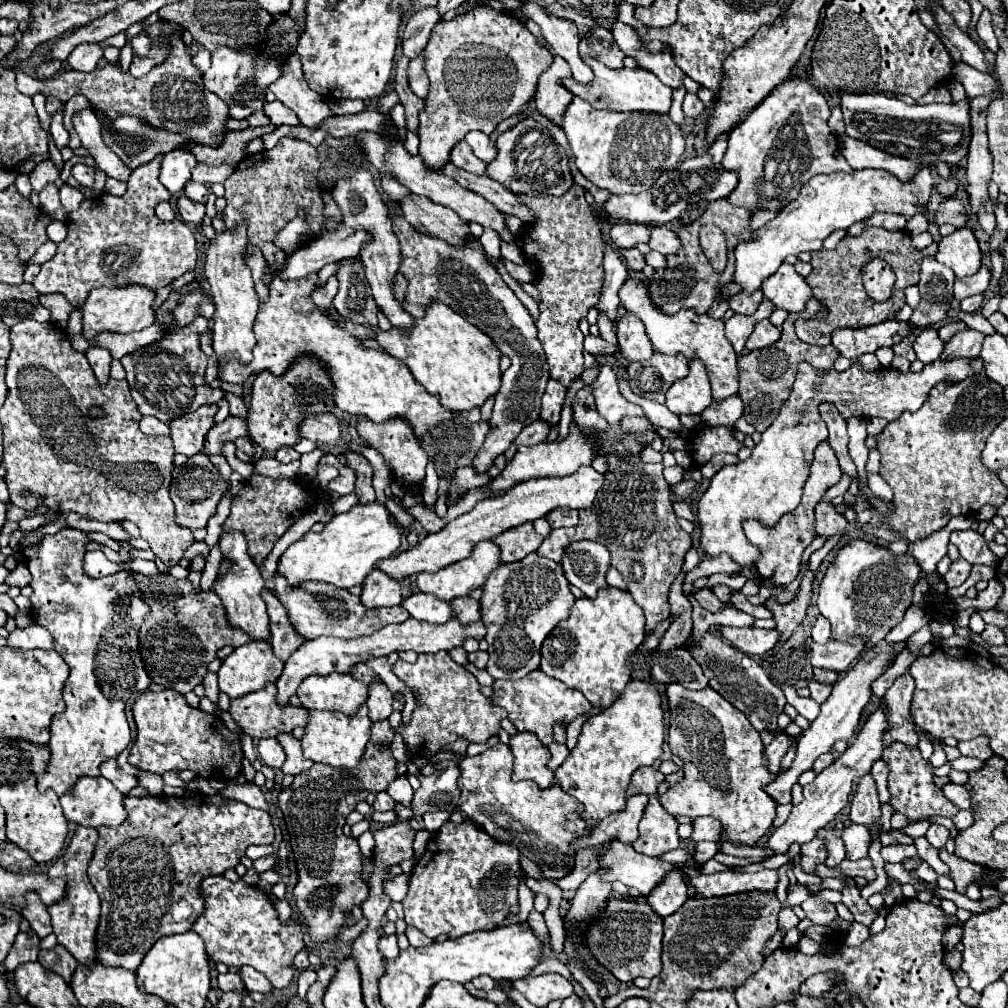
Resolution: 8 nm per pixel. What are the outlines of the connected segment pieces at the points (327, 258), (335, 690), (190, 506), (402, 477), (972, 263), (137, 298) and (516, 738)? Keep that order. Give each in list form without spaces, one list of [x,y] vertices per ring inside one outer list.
[[[339,225],[335,231],[323,231],[315,243],[309,243],[303,251],[295,251],[295,255],[291,255],[287,269],[283,269],[283,279],[301,279],[311,271],[319,271],[327,263],[357,257],[371,237],[373,235],[361,227]]]
[[[311,675],[299,685],[297,695],[309,711],[341,711],[351,717],[367,701],[369,687],[351,675]]]
[[[197,453],[197,455],[189,457],[185,465],[173,469],[171,477],[173,479],[171,479],[169,495],[175,505],[175,523],[181,527],[187,527],[191,531],[205,527],[209,517],[215,515],[217,503],[223,499],[229,483],[219,475],[219,469],[209,461],[209,457],[205,453]]]
[[[357,417],[357,433],[359,437],[373,449],[377,449],[385,461],[389,463],[393,477],[403,485],[403,487],[417,487],[423,483],[425,479],[425,467],[429,463],[429,455],[423,451],[423,447],[419,447],[419,439],[415,435],[415,429],[409,421],[395,417],[389,419],[387,423],[373,423],[367,417]]]
[[[961,227],[955,233],[947,235],[939,243],[939,253],[935,259],[953,269],[957,277],[975,275],[981,267],[979,243],[969,227]]]
[[[123,287],[123,289],[95,289],[87,295],[85,305],[81,307],[83,315],[83,337],[93,341],[103,331],[113,333],[133,333],[155,323],[155,313],[151,309],[155,301],[155,291],[147,291],[145,287]]]
[[[515,733],[511,737],[511,753],[513,753],[513,779],[531,779],[539,787],[549,787],[553,783],[553,773],[547,769],[549,749],[539,743],[537,735],[531,733]]]

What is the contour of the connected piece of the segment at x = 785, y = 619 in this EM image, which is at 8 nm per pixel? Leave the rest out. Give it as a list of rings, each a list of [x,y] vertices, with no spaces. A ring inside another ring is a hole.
[[[807,569],[807,571],[805,571],[805,577],[803,577],[803,581],[801,581],[799,597],[797,597],[795,601],[791,601],[791,603],[787,603],[787,605],[781,605],[781,603],[777,603],[777,601],[773,601],[773,599],[767,599],[765,607],[773,611],[773,619],[777,621],[775,631],[781,633],[779,645],[781,645],[783,641],[787,641],[787,639],[791,637],[791,633],[801,625],[801,621],[803,621],[803,617],[805,617],[805,611],[807,611],[807,607],[809,607],[809,603],[811,603],[813,581],[815,581],[815,577],[813,577],[813,573]]]

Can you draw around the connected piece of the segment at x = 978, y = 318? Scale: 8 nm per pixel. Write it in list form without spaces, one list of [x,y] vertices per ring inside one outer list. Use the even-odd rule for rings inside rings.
[[[949,309],[947,311],[947,317],[949,319],[957,319],[963,321],[968,328],[978,330],[986,335],[991,335],[995,332],[995,329],[980,313],[965,313],[960,309]]]

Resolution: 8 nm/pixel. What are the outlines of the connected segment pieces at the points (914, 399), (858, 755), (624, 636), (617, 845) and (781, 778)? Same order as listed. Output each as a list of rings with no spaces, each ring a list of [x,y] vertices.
[[[955,359],[955,361],[935,361],[927,363],[919,373],[901,373],[895,369],[879,369],[867,371],[859,361],[847,371],[835,369],[815,369],[809,363],[799,363],[799,373],[793,383],[791,395],[787,403],[783,403],[773,425],[761,435],[761,441],[755,445],[749,459],[737,465],[725,465],[713,479],[703,499],[699,501],[699,523],[701,523],[701,549],[705,555],[729,553],[739,565],[753,565],[759,557],[759,549],[751,547],[749,539],[743,533],[741,521],[747,517],[755,517],[763,521],[763,525],[773,527],[781,515],[795,509],[801,499],[803,483],[809,475],[809,467],[813,461],[813,453],[819,443],[825,441],[825,421],[819,415],[821,403],[831,403],[839,411],[839,415],[847,421],[851,417],[871,419],[883,417],[887,421],[899,419],[903,411],[917,411],[931,387],[941,381],[965,379],[967,375],[983,371],[981,359]]]
[[[877,709],[869,719],[867,723],[863,725],[863,729],[859,731],[857,739],[853,741],[851,747],[847,747],[847,751],[835,759],[827,769],[823,769],[813,783],[805,785],[803,787],[803,801],[799,805],[795,805],[789,813],[789,819],[777,827],[773,831],[773,835],[769,837],[767,841],[767,847],[771,847],[775,851],[775,855],[779,853],[787,853],[789,845],[793,841],[797,843],[807,843],[815,837],[815,833],[825,827],[849,801],[849,793],[853,789],[853,779],[857,777],[863,777],[867,775],[867,771],[871,771],[871,765],[881,759],[881,753],[883,753],[883,743],[881,743],[881,737],[883,737],[883,727],[887,727],[887,721],[883,719],[883,711]]]
[[[609,587],[595,599],[577,599],[569,619],[553,627],[541,647],[539,671],[579,689],[593,707],[607,709],[631,681],[629,657],[645,641],[645,615],[629,591]]]
[[[613,841],[609,851],[601,855],[601,867],[607,867],[607,881],[621,881],[627,887],[637,887],[641,897],[647,897],[669,871],[673,863],[665,863],[657,857],[639,855],[631,845]]]
[[[881,641],[879,645],[875,645],[873,649],[869,649],[865,655],[861,655],[855,665],[851,665],[851,669],[849,669],[849,679],[851,679],[851,681],[847,681],[847,673],[845,673],[845,675],[835,683],[833,693],[831,693],[829,699],[821,705],[819,717],[809,725],[809,729],[805,729],[805,731],[799,735],[799,739],[797,739],[797,741],[799,741],[799,749],[797,749],[797,755],[795,755],[791,767],[785,769],[785,771],[781,771],[771,783],[767,783],[767,785],[763,787],[763,791],[765,791],[775,803],[791,803],[791,787],[797,783],[799,775],[805,773],[805,771],[809,771],[809,769],[813,767],[813,761],[815,761],[819,755],[831,751],[831,747],[833,747],[835,741],[839,741],[839,739],[845,739],[845,741],[847,741],[847,739],[855,733],[855,729],[857,729],[857,725],[859,725],[859,719],[861,719],[861,711],[863,711],[863,707],[869,703],[869,697],[871,697],[871,683],[885,671],[891,653],[893,653],[893,645],[887,645],[885,641]]]

